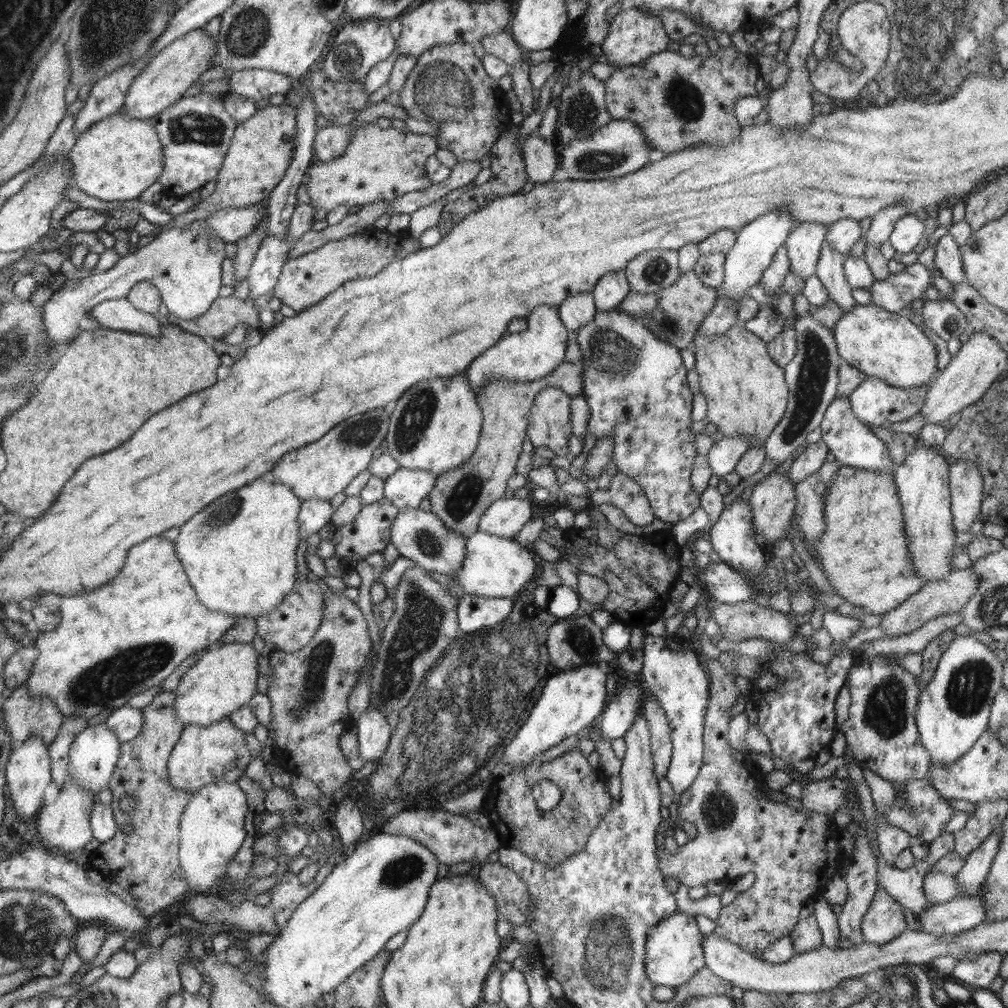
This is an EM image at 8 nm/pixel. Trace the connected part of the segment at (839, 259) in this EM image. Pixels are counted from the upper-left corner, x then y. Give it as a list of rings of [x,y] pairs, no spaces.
[[[825,238],[816,263],[815,276],[818,278],[818,283],[827,290],[830,300],[841,308],[843,314],[846,314],[857,302],[851,293],[853,288],[848,284],[844,274],[844,261],[845,256],[834,250]]]

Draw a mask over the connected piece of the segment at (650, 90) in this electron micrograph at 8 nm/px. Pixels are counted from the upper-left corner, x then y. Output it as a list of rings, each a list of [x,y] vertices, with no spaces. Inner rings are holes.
[[[734,44],[720,47],[716,54],[708,53],[704,58],[697,54],[685,58],[679,52],[663,50],[637,65],[617,68],[612,72],[603,82],[606,108],[612,119],[626,119],[641,126],[648,146],[652,150],[662,150],[664,154],[701,144],[724,146],[726,142],[737,138],[742,127],[734,116],[733,104],[738,102],[738,98],[761,97],[755,88],[761,76],[756,57],[755,52],[749,55],[740,53]]]

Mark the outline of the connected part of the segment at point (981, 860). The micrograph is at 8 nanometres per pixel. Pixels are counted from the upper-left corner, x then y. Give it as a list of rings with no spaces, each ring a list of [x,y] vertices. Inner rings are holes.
[[[994,829],[976,850],[973,850],[965,859],[962,869],[955,879],[966,897],[978,897],[981,884],[987,880],[995,854],[1001,845],[1001,836],[998,829]]]

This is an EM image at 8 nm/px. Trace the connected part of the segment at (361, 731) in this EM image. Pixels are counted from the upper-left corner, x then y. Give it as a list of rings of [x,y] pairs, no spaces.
[[[369,706],[365,712],[356,720],[357,740],[359,742],[360,758],[365,762],[376,762],[380,760],[392,738],[392,730],[376,708]]]

